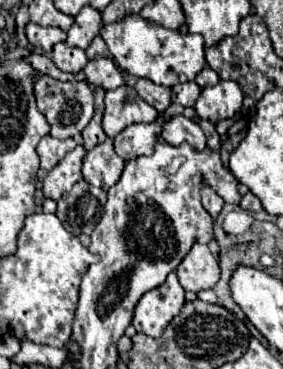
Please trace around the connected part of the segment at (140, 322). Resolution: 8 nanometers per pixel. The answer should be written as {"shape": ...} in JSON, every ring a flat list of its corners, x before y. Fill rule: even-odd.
{"shape":[[175,273,167,275,167,281,149,293,145,293,133,315,133,327,149,337,159,337,169,321,181,311,185,303,185,291]]}

